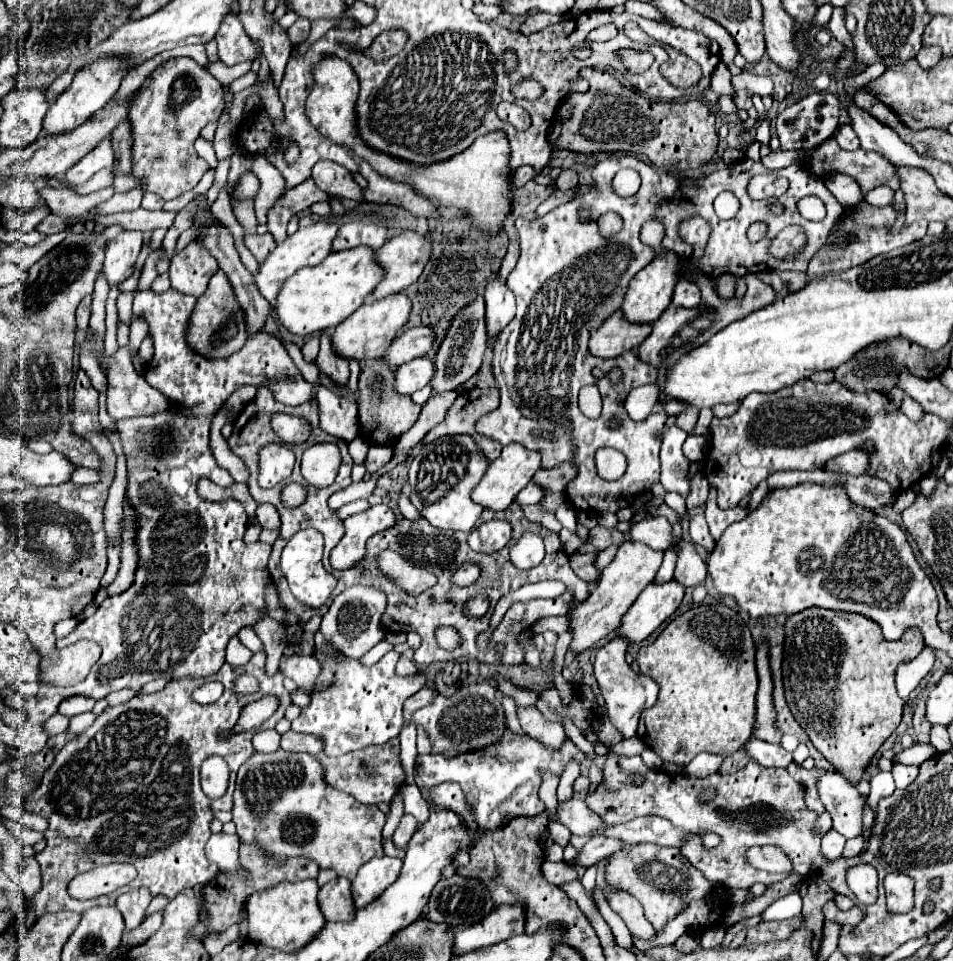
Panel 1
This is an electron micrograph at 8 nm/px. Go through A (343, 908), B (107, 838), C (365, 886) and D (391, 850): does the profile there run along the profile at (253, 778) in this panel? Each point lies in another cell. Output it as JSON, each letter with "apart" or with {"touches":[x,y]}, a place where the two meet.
{"A":{"touches":[344,877]},"B":{"touches":[235,779]},"C":{"touches":[364,864]},"D":{"touches":[382,846]}}

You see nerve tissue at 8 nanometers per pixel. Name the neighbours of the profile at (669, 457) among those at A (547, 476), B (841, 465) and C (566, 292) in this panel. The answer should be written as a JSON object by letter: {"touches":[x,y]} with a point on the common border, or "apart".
{"A":"apart","B":"apart","C":{"touches":[659,459]}}

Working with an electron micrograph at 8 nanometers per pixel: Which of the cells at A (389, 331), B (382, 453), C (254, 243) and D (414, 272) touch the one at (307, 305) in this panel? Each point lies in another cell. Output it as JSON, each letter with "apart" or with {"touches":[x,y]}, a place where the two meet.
{"A":{"touches":[349,316]},"B":"apart","C":"apart","D":{"touches":[381,277]}}

